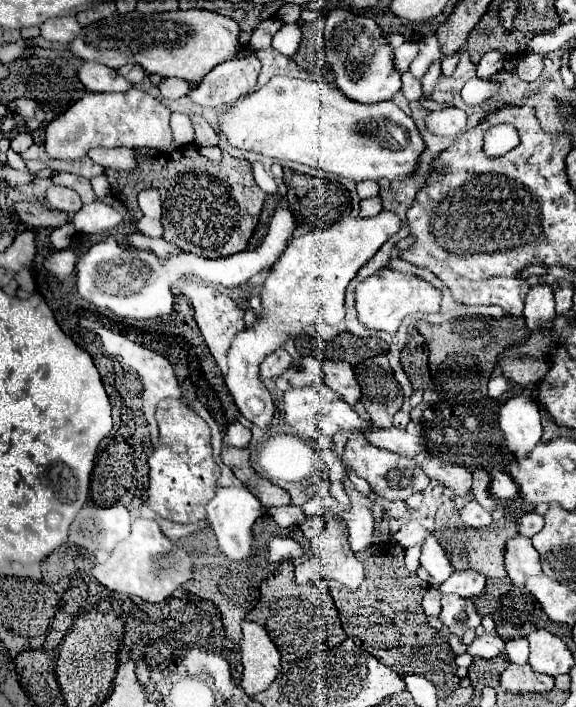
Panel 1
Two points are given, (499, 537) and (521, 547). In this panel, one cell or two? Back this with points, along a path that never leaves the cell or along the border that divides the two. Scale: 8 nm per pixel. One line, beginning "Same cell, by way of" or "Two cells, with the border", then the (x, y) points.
Two cells, with the border (507, 577), (504, 565), (505, 544), (507, 543), (507, 540), (510, 540), (511, 538), (518, 536), (518, 534)

